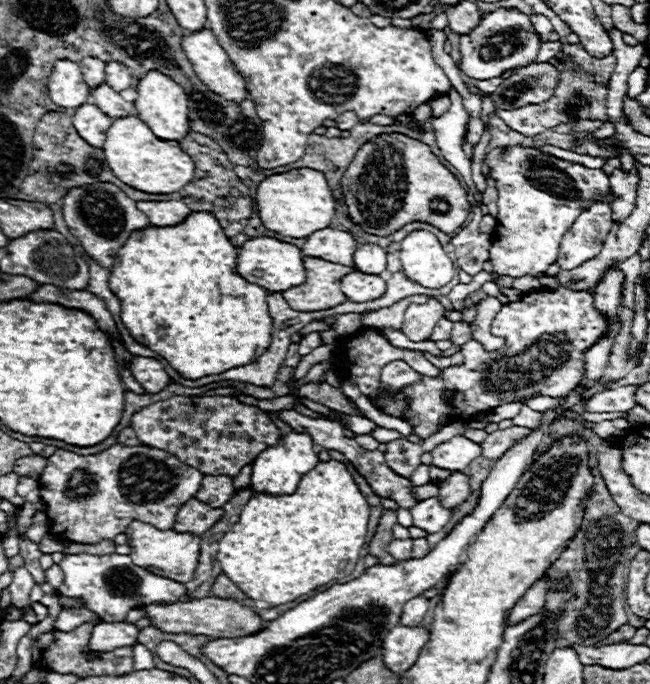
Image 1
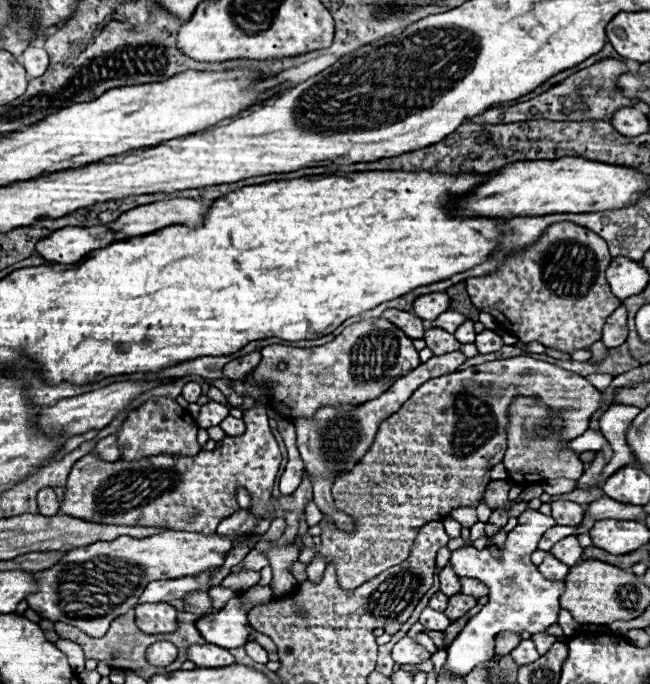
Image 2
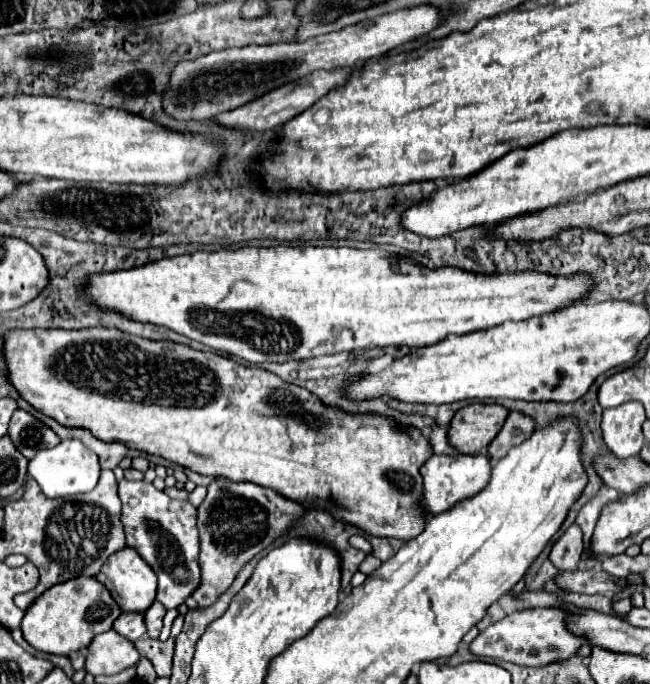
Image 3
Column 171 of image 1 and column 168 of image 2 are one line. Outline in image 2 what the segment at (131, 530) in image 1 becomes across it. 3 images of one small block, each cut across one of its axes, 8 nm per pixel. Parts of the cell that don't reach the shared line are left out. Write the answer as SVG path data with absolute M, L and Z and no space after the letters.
M164 530L146 538L120 536L112 542L72 548L52 568L34 574L38 590L28 594L26 602L46 620L72 624L90 636L104 636L114 618L138 604L148 582L192 576L206 568L222 566L232 544L244 538L246 536L202 536L196 532Z

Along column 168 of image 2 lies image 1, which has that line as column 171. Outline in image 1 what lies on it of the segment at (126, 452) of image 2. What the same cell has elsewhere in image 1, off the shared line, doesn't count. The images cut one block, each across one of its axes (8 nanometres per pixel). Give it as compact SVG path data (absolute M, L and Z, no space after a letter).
M174 396L138 410L130 420L130 428L144 446L174 454L202 474L226 474L230 478L238 476L242 466L282 436L268 412L240 404L232 396Z

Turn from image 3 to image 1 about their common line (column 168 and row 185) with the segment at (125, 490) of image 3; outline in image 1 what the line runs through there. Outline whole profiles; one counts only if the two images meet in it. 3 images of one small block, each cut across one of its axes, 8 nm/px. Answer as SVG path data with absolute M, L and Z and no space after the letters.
M510 146L508 154L502 154L500 148L486 154L486 164L492 170L492 178L498 186L498 226L492 234L492 248L490 248L490 260L492 260L492 272L496 276L534 276L544 274L550 264L556 262L560 242L564 234L572 228L576 218L592 206L592 202L598 202L608 192L608 176L602 170L592 170L574 162L566 162L548 154L542 154L536 148L526 146Z

